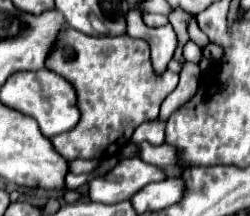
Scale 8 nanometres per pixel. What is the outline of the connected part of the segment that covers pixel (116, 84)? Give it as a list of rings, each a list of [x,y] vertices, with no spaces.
[[[72,28],[60,32],[60,38],[46,58],[46,68],[66,78],[78,96],[80,122],[70,132],[52,138],[56,150],[70,160],[106,158],[110,148],[112,156],[116,156],[140,124],[158,118],[162,100],[178,86],[178,74],[170,70],[156,76],[150,64],[150,48],[144,40],[130,36],[90,38]]]

